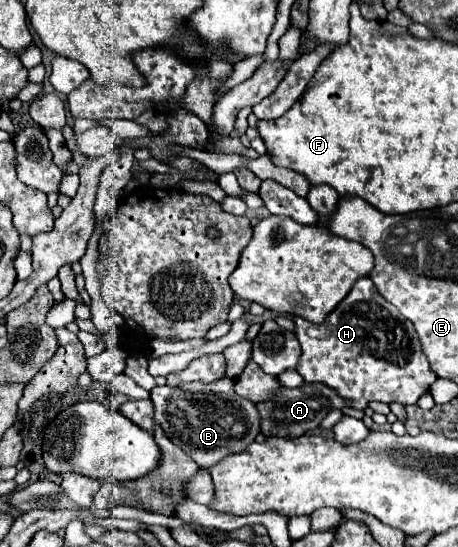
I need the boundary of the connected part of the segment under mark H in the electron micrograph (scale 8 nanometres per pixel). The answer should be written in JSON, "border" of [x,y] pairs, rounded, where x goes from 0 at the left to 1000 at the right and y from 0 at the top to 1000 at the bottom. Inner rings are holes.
{"border":[[[784,508],[705,592],[692,596],[657,578],[640,578],[640,589],[662,640],[648,680],[666,698],[705,698],[731,709],[766,731],[771,746],[793,750],[810,731],[910,739],[915,724],[932,720],[954,695],[919,644],[902,592],[819,530],[810,508]],[[679,603],[697,603],[705,618],[683,614]]]}

